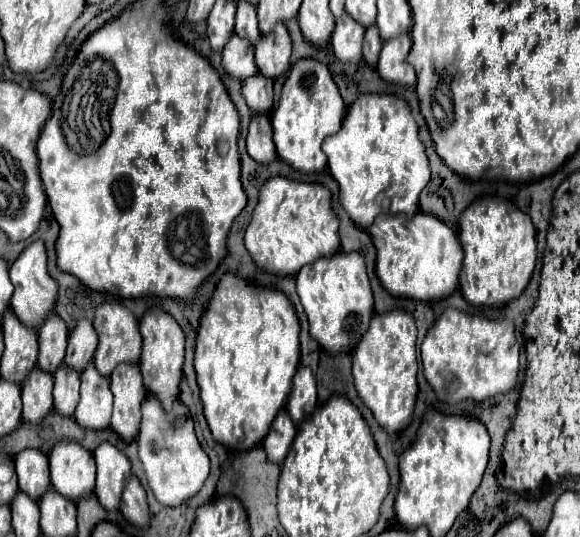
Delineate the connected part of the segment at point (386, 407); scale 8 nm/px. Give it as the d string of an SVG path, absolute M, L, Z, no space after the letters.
M402 309L372 315L368 335L360 339L360 347L356 347L352 355L352 375L360 399L388 433L402 431L412 419L414 401L418 393L416 373L418 363L414 317Z

